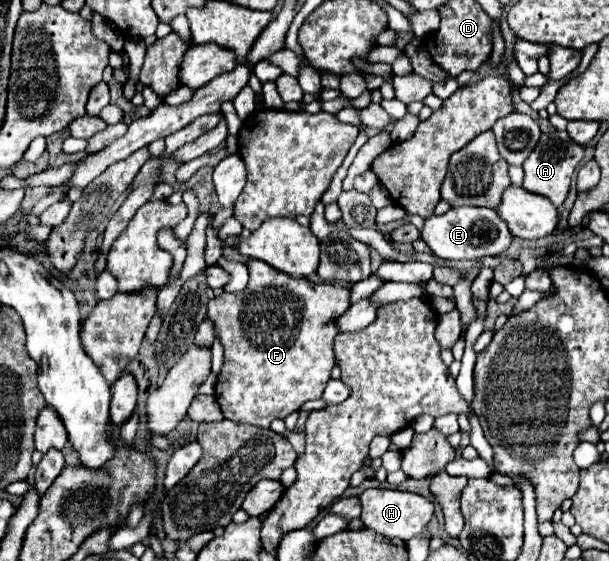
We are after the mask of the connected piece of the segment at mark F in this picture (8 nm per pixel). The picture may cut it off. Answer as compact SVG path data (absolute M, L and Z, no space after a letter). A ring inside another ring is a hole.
M253 258L247 260L247 270L249 284L245 290L237 294L225 292L209 300L207 318L213 322L215 338L225 350L215 398L227 420L269 428L275 418L287 418L305 402L323 396L331 368L335 366L333 338L339 334L335 320L351 306L351 290L333 284L315 284L307 278L289 278L289 274L277 274L277 270Z

